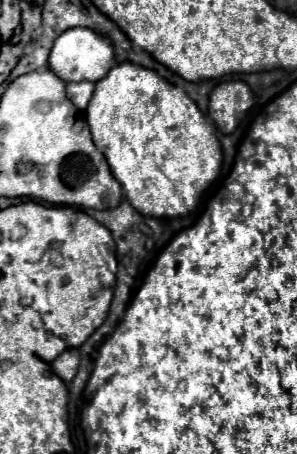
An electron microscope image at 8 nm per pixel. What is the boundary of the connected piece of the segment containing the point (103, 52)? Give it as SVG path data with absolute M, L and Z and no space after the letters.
M74 27L74 29L68 29L64 31L52 51L50 51L50 59L48 59L48 65L50 69L64 81L78 81L78 83L68 83L66 85L66 93L68 93L68 99L80 109L84 111L92 93L94 93L94 83L100 81L104 75L108 75L108 71L112 69L112 65L116 63L116 51L114 51L114 45L110 39L106 39L104 35L100 35L98 31L94 29L88 29L88 27Z

